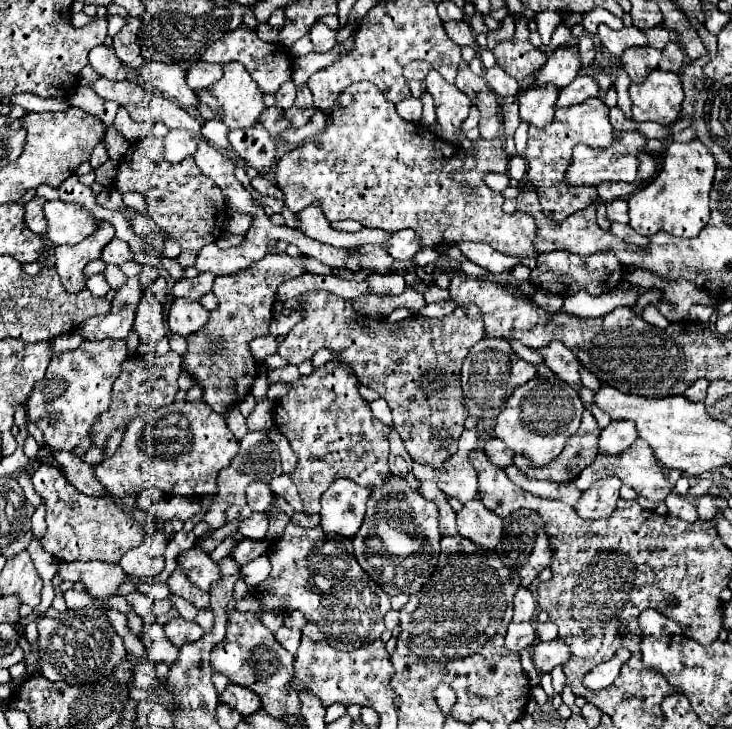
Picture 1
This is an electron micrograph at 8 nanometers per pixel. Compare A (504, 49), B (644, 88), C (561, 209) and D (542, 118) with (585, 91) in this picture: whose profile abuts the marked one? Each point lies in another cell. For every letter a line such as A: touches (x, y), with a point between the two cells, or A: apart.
A: apart
B: apart
C: touches (578, 103)
D: touches (557, 98)

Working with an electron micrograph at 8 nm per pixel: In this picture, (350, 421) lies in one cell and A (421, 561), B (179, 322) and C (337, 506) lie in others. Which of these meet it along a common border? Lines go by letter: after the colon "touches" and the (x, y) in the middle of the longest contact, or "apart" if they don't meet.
A: touches (382, 483)
B: apart
C: touches (339, 479)

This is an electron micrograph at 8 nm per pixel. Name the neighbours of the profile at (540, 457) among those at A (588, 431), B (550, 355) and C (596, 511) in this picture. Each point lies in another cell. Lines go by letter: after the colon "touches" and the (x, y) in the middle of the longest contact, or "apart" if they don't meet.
A: touches (564, 445)
B: touches (568, 384)
C: apart

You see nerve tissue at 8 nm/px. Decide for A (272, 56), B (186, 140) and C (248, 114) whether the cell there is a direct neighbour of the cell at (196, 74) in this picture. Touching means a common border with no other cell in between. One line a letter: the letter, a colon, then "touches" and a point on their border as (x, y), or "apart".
A: touches (211, 63)
B: apart
C: touches (219, 78)

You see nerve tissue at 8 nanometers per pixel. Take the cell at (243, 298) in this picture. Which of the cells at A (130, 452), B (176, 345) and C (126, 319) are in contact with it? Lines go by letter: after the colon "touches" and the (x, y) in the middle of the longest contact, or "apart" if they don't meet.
A: touches (212, 407)
B: touches (187, 347)
C: apart

